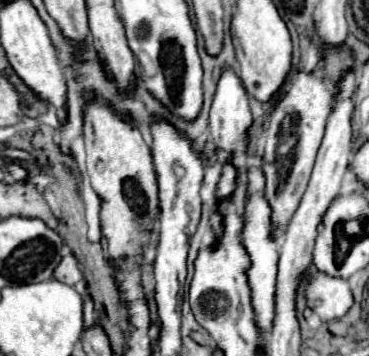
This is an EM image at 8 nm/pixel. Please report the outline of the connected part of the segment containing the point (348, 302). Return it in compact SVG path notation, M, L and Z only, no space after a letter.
M314 271L312 281L306 287L308 307L320 315L322 321L340 319L352 307L352 291L346 279L330 277Z

